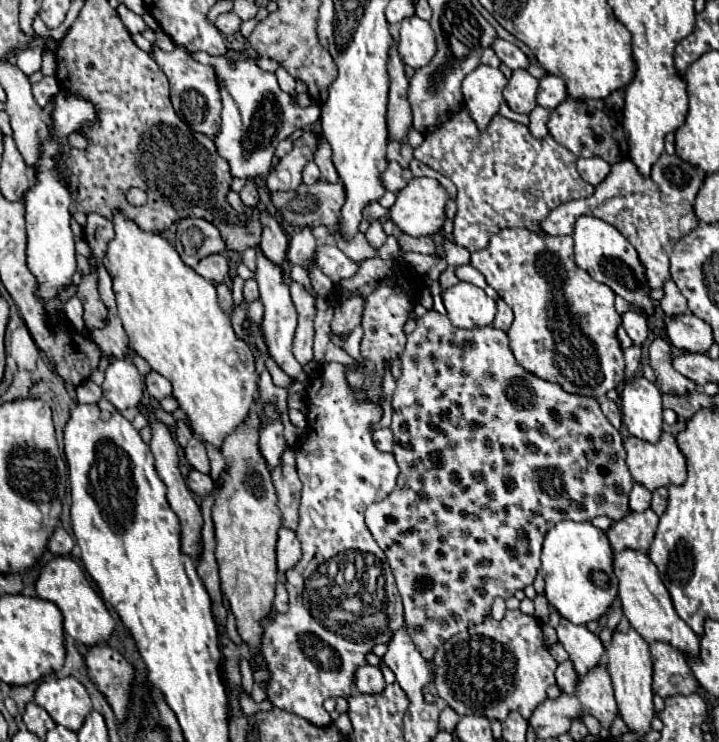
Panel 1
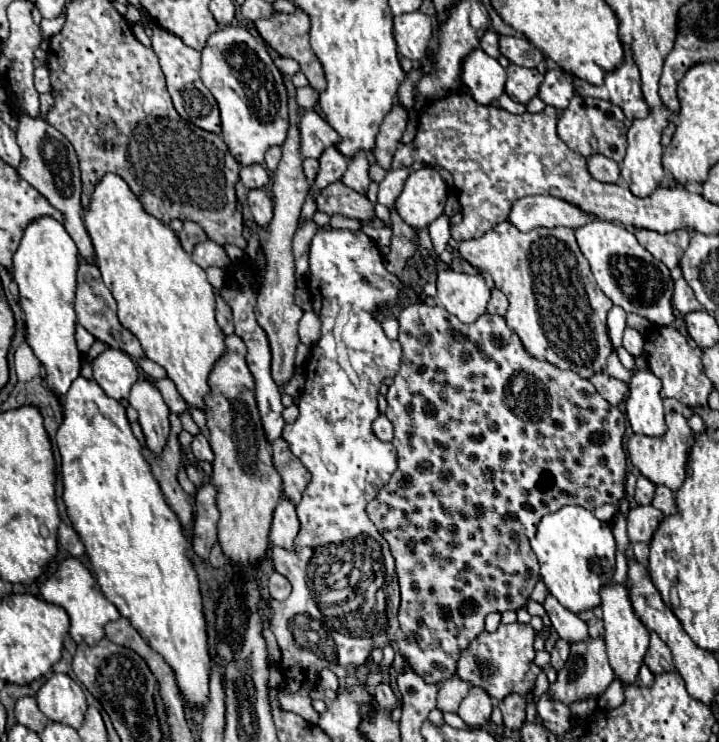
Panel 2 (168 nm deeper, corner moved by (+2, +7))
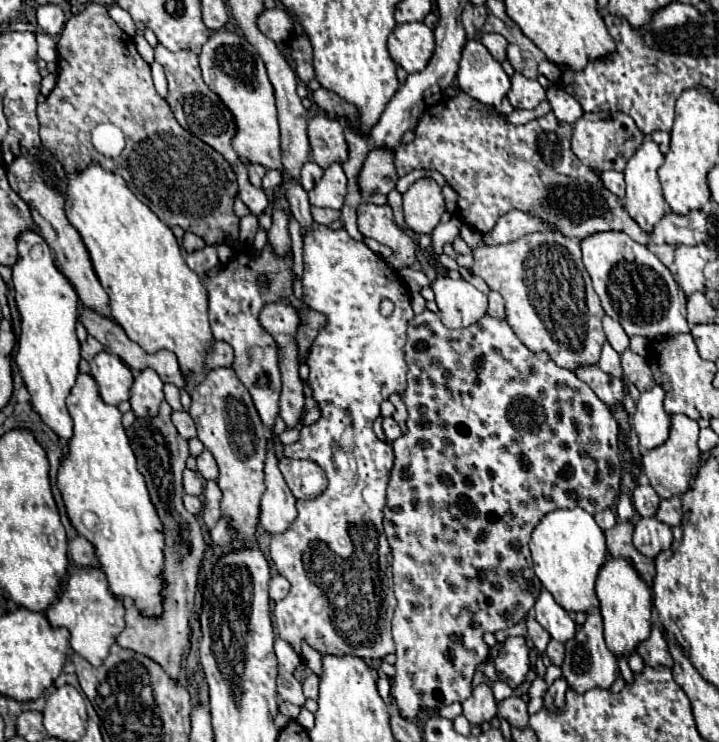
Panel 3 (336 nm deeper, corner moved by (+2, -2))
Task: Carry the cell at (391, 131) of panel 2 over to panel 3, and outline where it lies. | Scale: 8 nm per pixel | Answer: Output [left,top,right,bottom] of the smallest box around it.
[359,148,397,196]

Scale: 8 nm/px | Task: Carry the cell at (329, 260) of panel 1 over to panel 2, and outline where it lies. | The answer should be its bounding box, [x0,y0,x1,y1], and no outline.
[269,229,403,723]

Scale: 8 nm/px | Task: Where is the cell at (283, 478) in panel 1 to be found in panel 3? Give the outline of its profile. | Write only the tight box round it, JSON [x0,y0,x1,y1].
[279,458,327,498]

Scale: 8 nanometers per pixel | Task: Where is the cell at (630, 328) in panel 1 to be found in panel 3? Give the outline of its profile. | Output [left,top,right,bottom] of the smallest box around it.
[621,348,655,392]

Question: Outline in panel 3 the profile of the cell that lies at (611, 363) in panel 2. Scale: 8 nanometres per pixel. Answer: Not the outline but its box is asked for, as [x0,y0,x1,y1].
[599,342,621,378]

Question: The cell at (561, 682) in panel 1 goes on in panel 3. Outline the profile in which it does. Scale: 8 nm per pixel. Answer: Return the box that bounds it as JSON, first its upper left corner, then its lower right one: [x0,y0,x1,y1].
[547,640,565,666]

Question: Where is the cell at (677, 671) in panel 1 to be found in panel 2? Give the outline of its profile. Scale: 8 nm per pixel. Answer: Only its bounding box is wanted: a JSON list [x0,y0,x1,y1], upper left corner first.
[645,633,675,675]

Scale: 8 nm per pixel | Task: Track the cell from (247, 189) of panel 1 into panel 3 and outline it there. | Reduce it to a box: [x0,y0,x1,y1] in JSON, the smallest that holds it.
[249,164,267,188]

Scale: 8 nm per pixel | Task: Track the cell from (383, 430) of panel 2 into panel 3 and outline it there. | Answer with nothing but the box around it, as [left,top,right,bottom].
[383,416,401,442]

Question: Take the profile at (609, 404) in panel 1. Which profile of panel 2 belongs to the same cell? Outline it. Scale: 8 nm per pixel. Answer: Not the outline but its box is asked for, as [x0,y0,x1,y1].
[589,373,627,405]

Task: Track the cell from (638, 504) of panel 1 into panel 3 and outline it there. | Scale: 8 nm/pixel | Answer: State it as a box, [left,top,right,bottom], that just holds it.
[633,482,661,516]

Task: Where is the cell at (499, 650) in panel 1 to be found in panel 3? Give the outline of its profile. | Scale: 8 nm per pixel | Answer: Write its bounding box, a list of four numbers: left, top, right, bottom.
[495,636,529,686]

